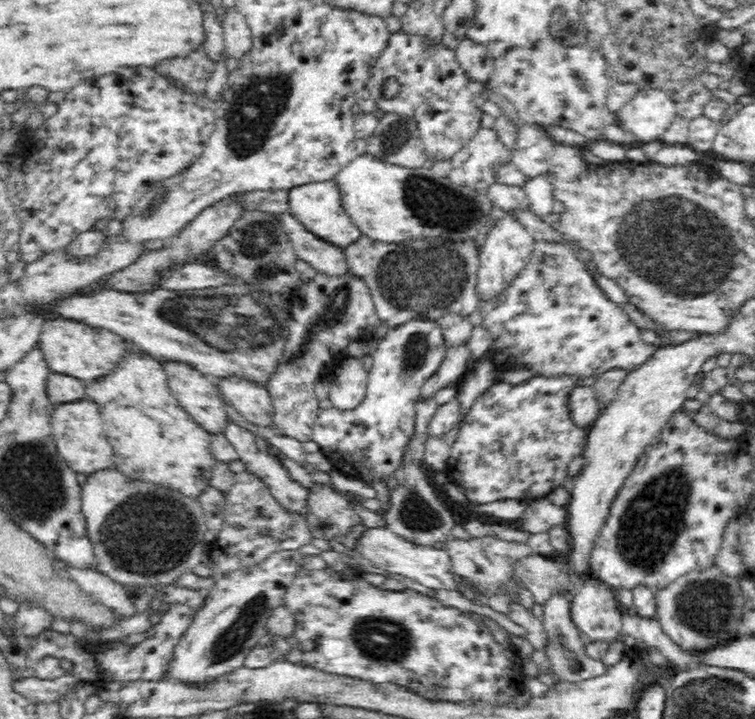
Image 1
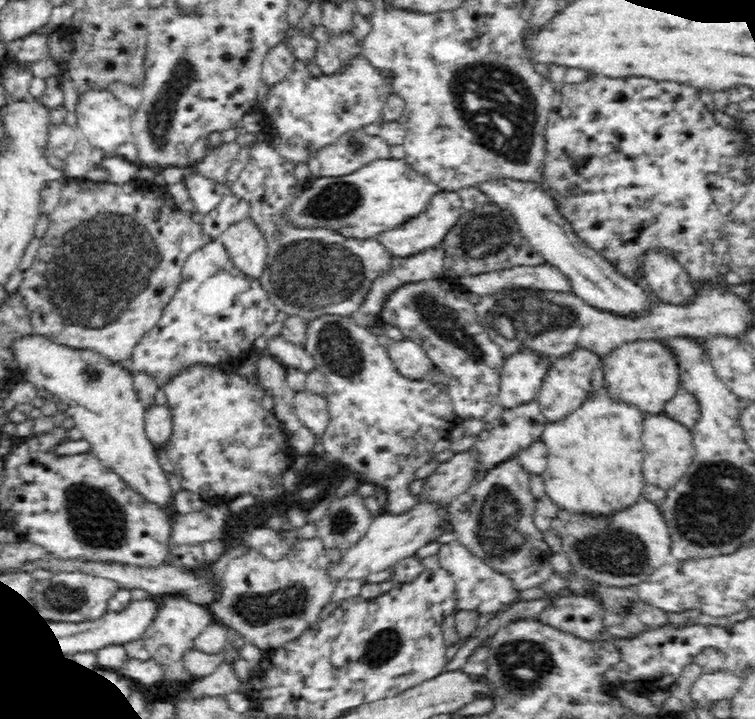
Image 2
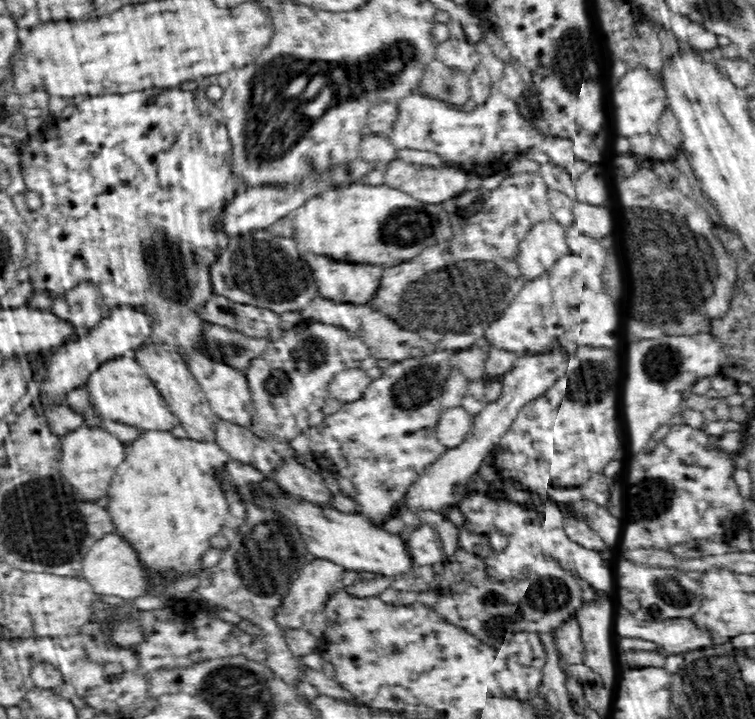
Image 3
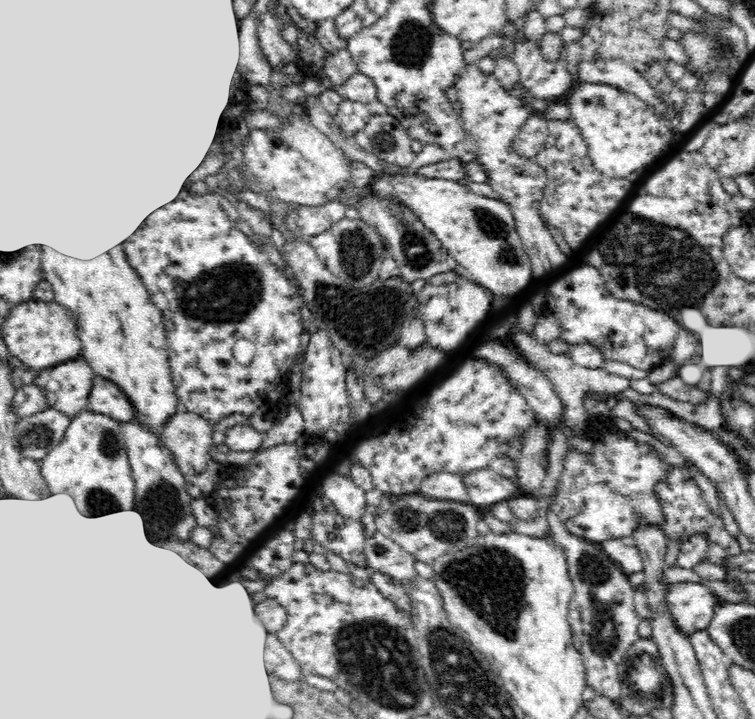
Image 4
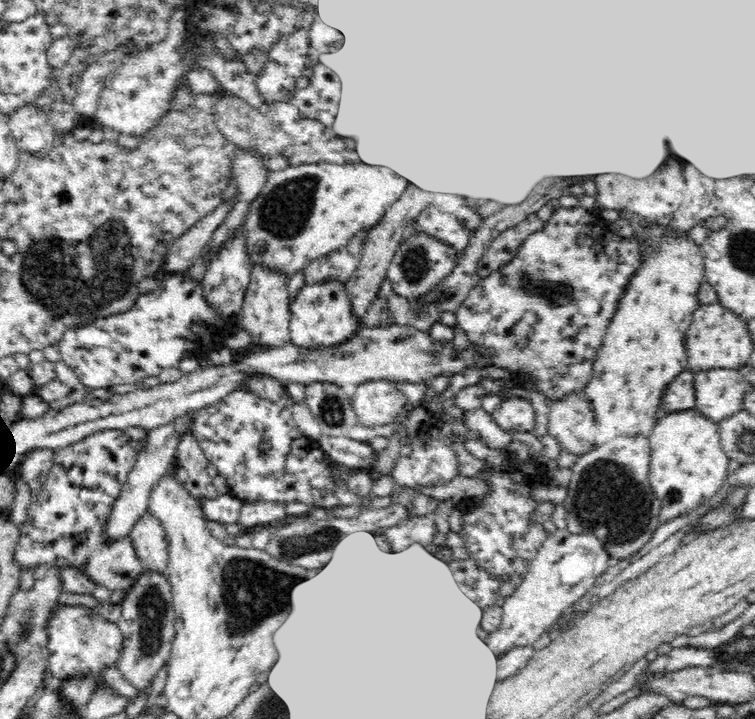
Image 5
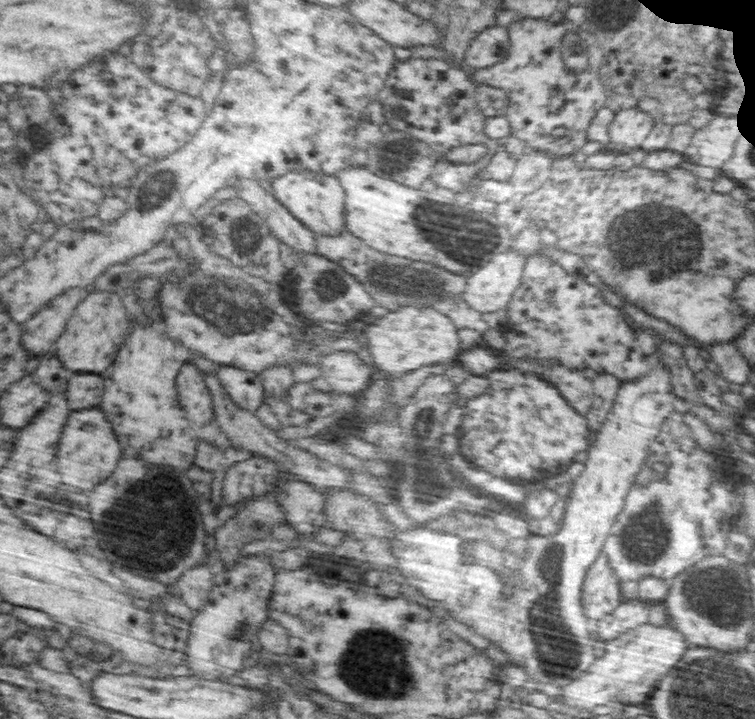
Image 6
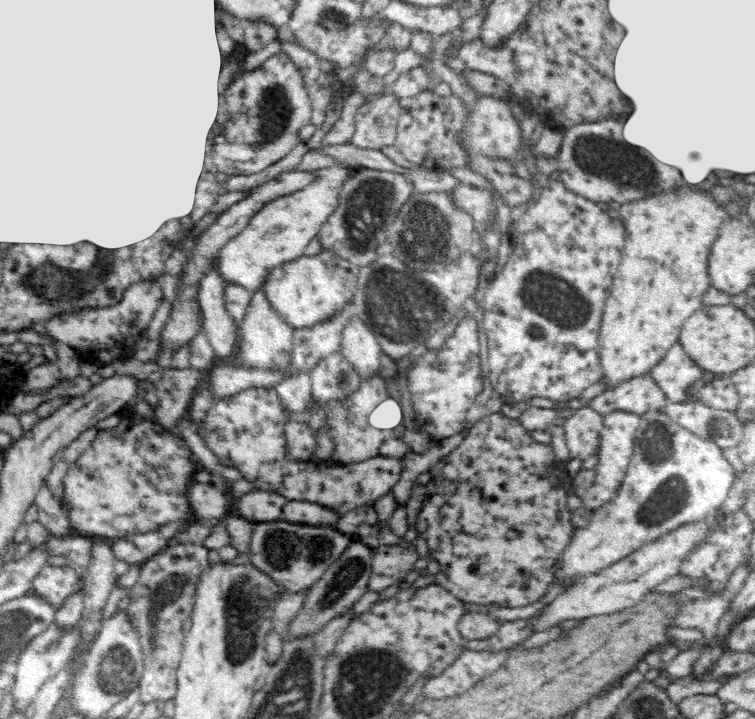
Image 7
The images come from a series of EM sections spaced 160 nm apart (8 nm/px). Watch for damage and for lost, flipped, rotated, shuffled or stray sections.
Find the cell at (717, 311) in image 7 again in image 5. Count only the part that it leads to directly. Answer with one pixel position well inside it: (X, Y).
(717, 339)

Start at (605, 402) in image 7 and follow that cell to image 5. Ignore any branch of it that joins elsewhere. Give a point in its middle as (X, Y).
(678, 396)

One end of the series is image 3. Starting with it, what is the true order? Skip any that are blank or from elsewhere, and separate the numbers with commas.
3, 2, 1, 6, 5, 4, 7

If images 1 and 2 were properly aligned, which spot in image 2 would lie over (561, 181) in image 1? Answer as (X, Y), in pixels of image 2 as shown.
(196, 188)

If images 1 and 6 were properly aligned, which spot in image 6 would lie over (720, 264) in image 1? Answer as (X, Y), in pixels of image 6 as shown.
(697, 260)

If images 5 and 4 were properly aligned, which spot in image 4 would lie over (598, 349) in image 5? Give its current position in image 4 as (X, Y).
(172, 355)

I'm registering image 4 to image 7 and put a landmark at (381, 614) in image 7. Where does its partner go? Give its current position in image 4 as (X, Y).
(363, 601)

